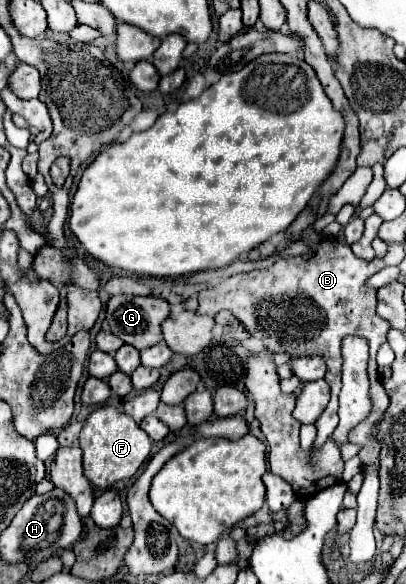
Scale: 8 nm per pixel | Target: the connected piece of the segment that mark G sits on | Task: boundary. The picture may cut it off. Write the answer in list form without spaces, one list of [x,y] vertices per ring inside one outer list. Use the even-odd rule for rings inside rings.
[[[117,294],[111,296],[107,302],[107,310],[105,310],[105,320],[111,328],[111,332],[115,336],[119,336],[125,344],[135,346],[137,350],[155,346],[163,340],[161,334],[161,324],[163,320],[169,316],[171,306],[167,300],[163,298],[155,298],[155,296],[133,296],[133,294]]]

